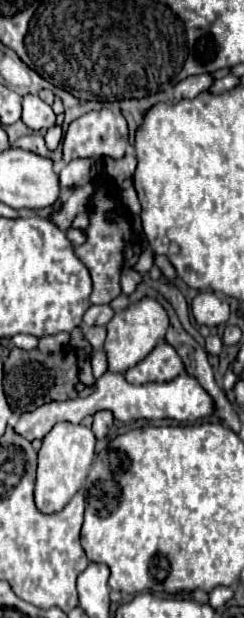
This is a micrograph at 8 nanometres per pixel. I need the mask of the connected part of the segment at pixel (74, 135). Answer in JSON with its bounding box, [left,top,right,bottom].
[63,109,129,163]

